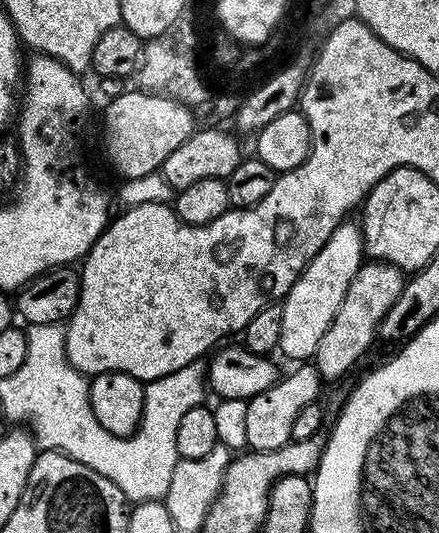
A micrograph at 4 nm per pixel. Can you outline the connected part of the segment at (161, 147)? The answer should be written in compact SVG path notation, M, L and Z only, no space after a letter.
M127 89L121 97L110 100L106 104L107 112L103 115L103 147L107 150L107 159L111 162L111 167L119 175L124 175L127 181L143 181L146 175L151 175L160 170L165 161L165 157L169 157L169 153L173 153L173 149L177 149L177 145L181 145L181 141L185 141L190 137L191 132L196 130L197 123L191 114L192 108L179 103L175 99L171 99L167 95L148 94L140 89Z

